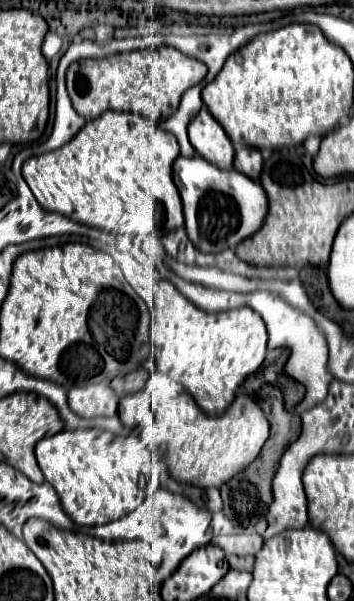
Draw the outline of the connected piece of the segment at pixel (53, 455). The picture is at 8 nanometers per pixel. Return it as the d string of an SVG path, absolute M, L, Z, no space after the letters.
M101 429L61 431L35 445L39 469L57 491L65 513L77 525L105 525L121 519L145 499L143 461L149 461L147 447L139 437L119 437Z

